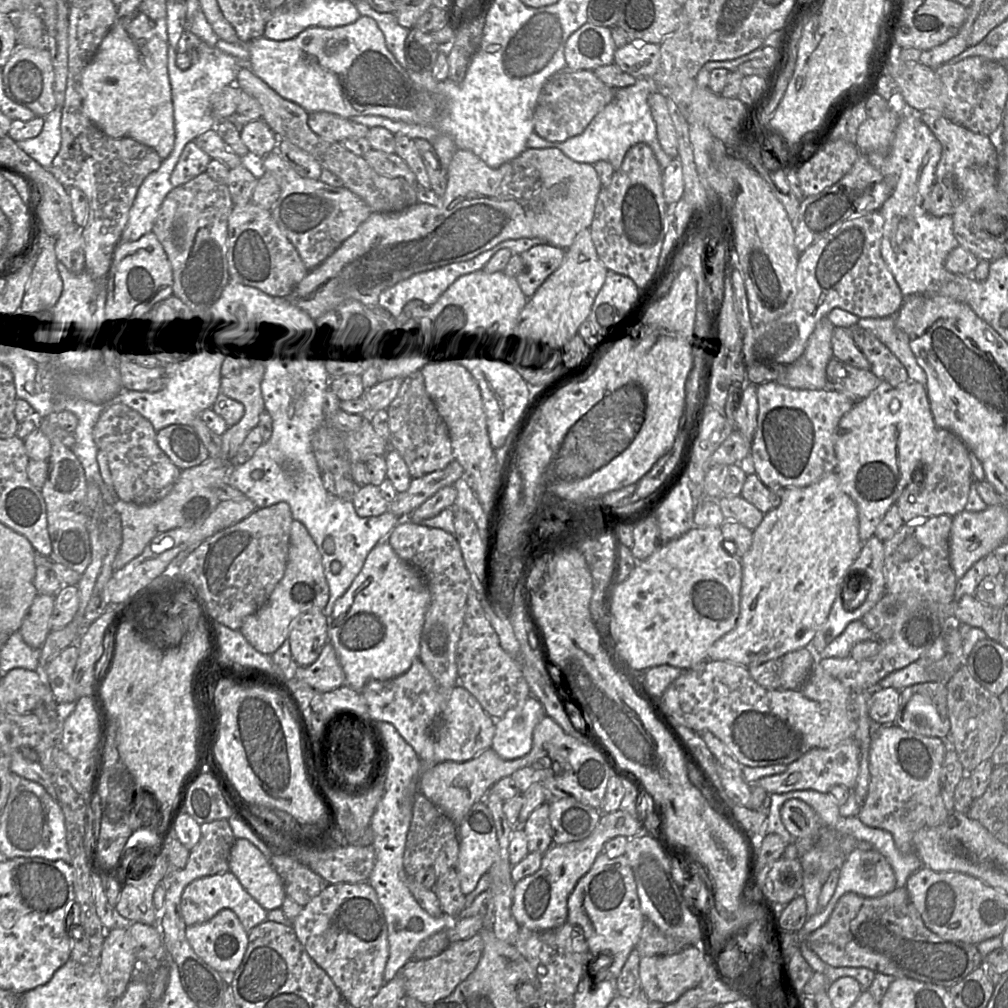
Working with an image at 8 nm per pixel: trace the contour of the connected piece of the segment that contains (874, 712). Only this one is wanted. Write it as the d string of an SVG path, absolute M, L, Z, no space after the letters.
M889 688L871 690L868 709L870 718L875 725L888 725L895 721L900 704L900 691Z

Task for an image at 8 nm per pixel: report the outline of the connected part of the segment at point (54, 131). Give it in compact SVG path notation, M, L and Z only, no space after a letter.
M56 105L46 117L41 132L18 146L45 168L50 168L61 147L62 107Z

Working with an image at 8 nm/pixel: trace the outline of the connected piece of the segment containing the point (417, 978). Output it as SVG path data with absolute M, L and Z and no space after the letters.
M476 934L469 939L450 944L443 952L433 958L410 960L401 970L405 981L406 996L426 1005L448 997L475 970L483 949L484 942L481 936Z

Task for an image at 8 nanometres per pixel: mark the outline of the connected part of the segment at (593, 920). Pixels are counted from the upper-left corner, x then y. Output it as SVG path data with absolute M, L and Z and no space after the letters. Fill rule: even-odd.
M602 851L567 899L567 921L583 929L589 953L611 957L606 980L616 980L630 952L637 946L646 921L641 912L636 882L625 855L609 858Z

